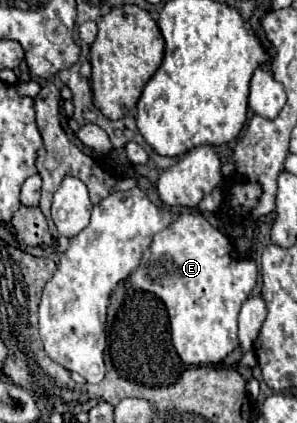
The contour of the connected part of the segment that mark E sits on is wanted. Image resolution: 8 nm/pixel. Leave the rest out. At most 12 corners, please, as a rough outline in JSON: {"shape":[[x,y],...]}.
{"shape":[[199,214],[155,234],[129,280],[163,300],[187,366],[237,348],[255,260]]}

